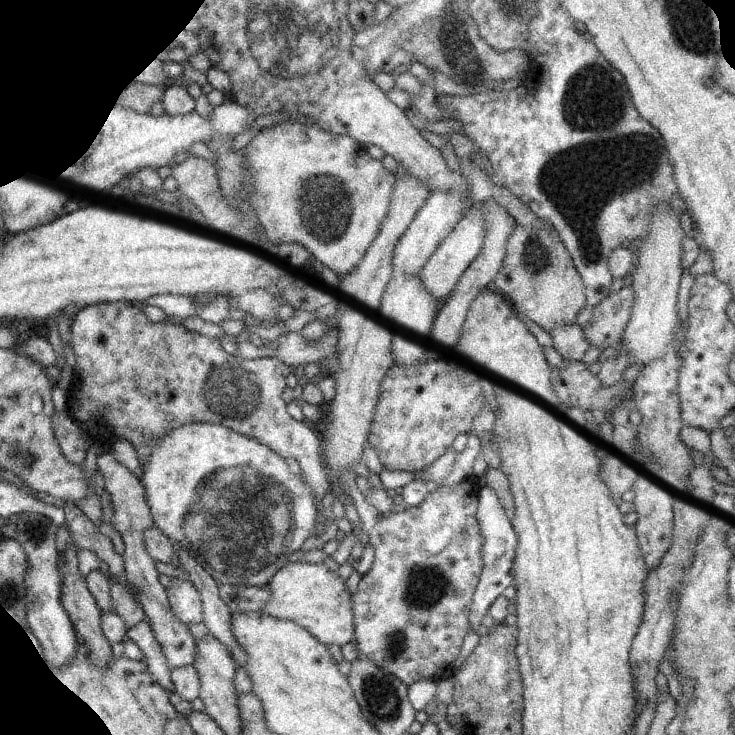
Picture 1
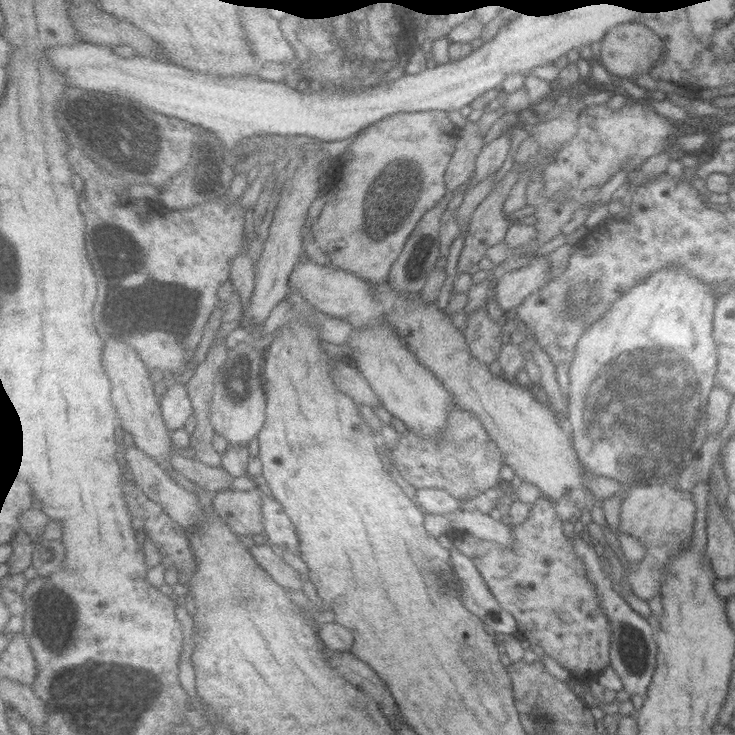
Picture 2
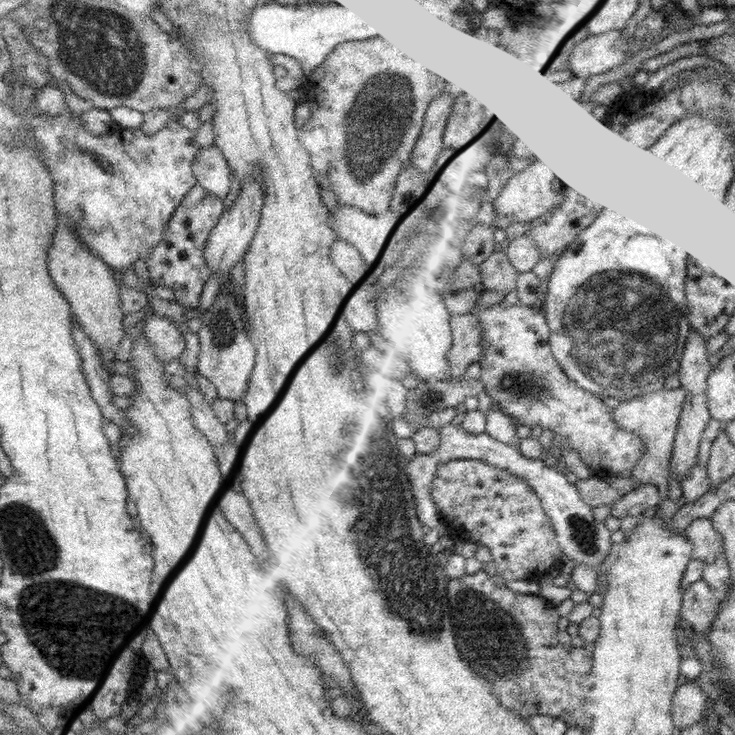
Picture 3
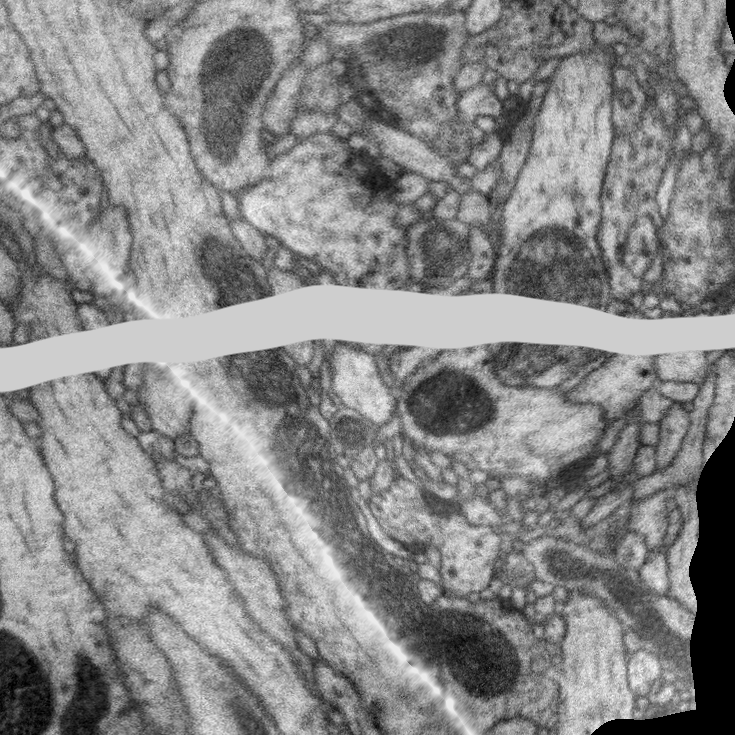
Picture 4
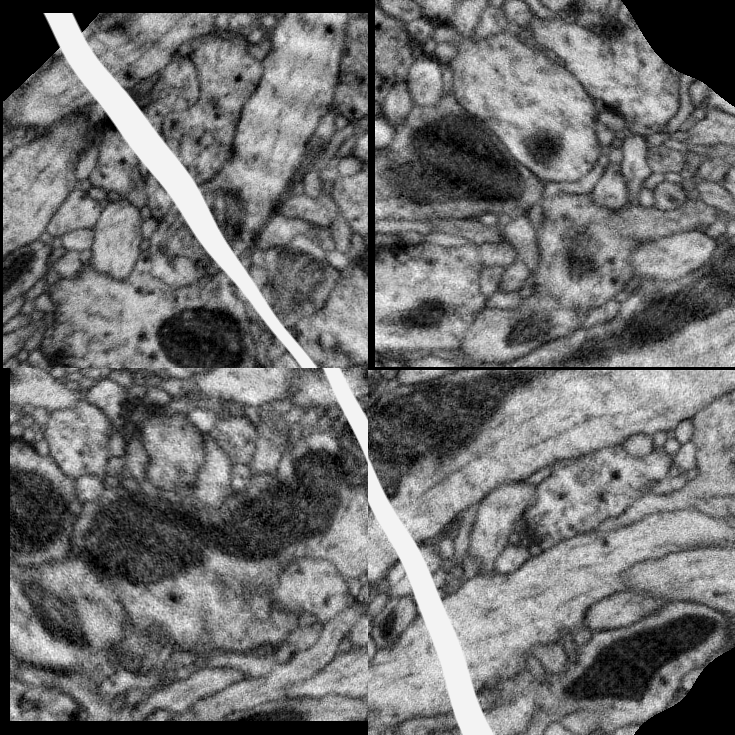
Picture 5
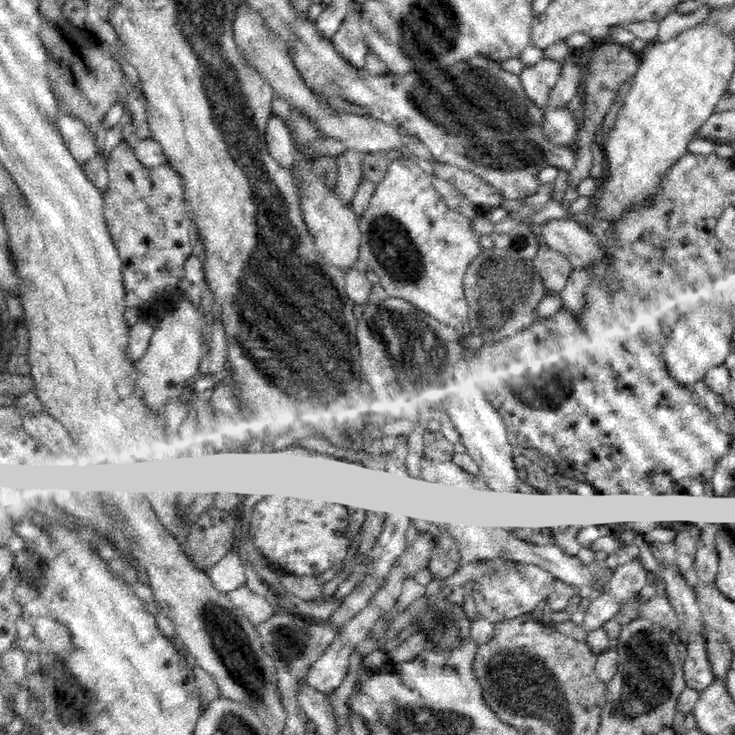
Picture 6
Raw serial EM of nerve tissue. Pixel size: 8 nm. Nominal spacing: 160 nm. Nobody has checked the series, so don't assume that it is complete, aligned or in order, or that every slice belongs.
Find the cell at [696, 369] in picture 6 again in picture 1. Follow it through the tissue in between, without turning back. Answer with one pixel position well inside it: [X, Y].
[313, 597]

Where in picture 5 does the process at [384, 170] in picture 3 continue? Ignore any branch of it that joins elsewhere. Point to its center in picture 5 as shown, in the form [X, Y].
[583, 262]

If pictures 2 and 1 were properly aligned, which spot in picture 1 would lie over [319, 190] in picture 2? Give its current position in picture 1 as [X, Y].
[376, 146]

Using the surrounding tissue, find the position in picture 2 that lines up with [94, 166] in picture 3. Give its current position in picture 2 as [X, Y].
[124, 244]

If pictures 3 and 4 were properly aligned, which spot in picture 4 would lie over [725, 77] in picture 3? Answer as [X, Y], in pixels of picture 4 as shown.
[577, 62]

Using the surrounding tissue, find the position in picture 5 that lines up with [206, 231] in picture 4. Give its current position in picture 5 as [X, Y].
[469, 401]

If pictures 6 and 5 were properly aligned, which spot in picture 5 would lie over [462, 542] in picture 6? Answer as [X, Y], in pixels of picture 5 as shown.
[162, 453]

